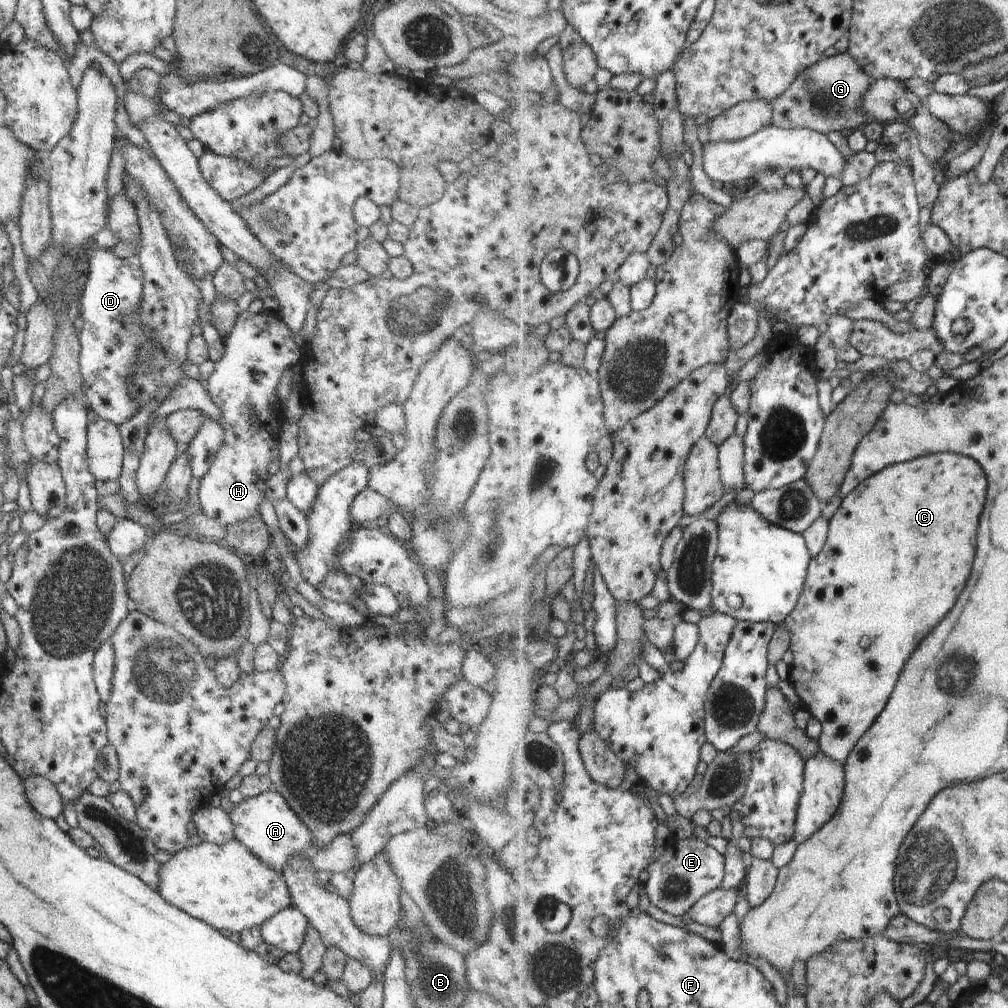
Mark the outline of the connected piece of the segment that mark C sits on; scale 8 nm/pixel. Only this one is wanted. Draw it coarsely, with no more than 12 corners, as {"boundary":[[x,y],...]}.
{"boundary":[[926,455],[831,519],[789,681],[846,765],[972,576],[990,476]]}

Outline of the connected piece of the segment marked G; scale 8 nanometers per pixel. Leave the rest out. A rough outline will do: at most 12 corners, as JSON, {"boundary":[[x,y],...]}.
{"boundary":[[849,51],[773,102],[773,124],[857,131],[875,79]]}

